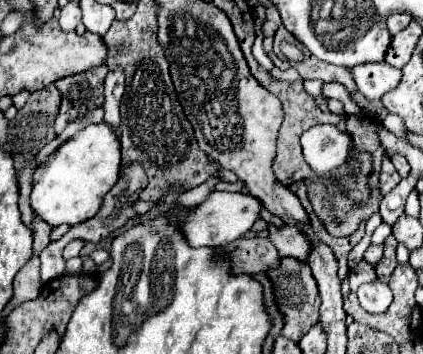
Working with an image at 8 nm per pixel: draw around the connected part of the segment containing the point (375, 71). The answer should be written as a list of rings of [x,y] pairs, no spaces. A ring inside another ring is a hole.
[[[371,62],[371,64],[363,64],[363,66],[355,66],[355,68],[351,68],[351,72],[357,82],[359,92],[367,100],[381,100],[383,94],[393,90],[401,80],[401,70],[395,70],[393,66],[389,66],[385,62],[381,62],[381,64]]]

